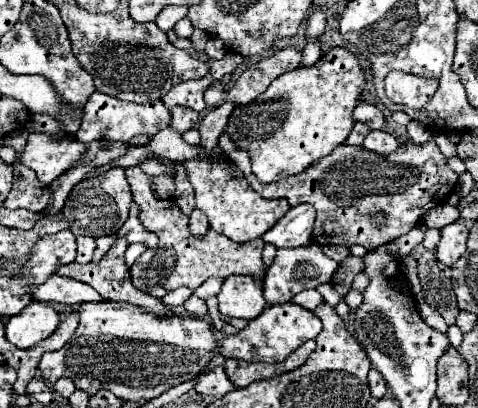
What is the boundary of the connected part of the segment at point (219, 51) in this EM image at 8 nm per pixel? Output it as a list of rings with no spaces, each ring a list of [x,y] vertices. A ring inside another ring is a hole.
[[[210,37],[208,39],[208,43],[206,43],[206,55],[210,57],[210,59],[222,59],[228,51],[226,51],[226,47],[224,47],[224,43],[220,43],[220,39],[216,39],[216,37]]]

